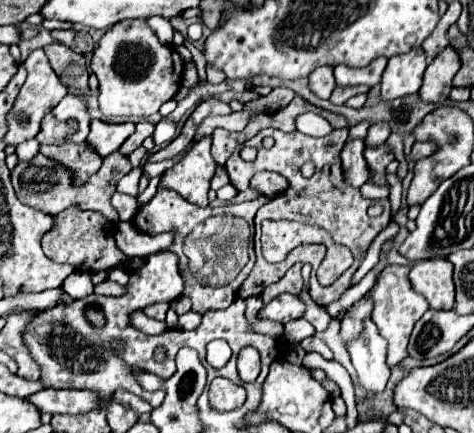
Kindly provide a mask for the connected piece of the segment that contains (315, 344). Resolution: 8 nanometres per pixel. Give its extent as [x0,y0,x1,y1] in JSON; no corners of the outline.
[299,335,334,360]

